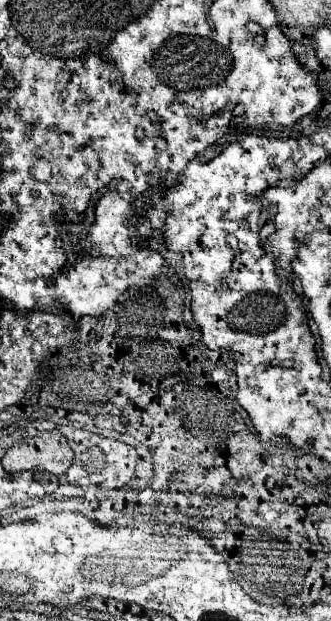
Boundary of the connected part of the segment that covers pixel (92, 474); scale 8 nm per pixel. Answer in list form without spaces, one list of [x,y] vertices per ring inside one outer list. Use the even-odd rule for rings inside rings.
[[[53,425],[63,433],[63,437],[69,441],[75,461],[73,467],[65,473],[65,479],[71,485],[101,485],[101,487],[125,487],[135,471],[135,451],[127,443],[119,443],[115,439],[105,439],[101,435],[95,435],[85,429],[73,429],[63,425]]]

